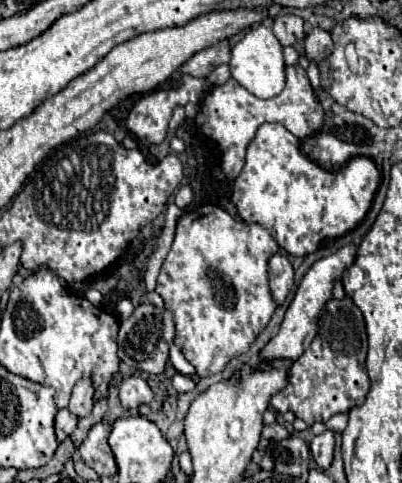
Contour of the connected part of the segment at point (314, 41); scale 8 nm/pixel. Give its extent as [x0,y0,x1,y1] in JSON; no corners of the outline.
[305,28,333,64]

